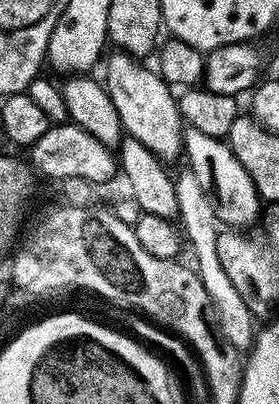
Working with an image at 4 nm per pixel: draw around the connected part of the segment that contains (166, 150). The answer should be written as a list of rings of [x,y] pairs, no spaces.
[[[118,50],[110,51],[108,56],[104,61],[103,83],[111,102],[115,102],[122,129],[129,136],[143,142],[143,146],[147,146],[147,150],[151,150],[162,162],[180,157],[183,152],[183,119],[174,89],[138,57]]]

